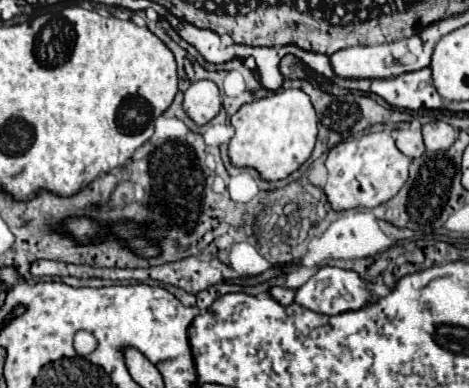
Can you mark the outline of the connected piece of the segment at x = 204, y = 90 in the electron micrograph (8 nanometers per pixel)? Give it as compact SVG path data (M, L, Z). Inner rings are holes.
M194 81L184 93L184 111L196 125L204 125L214 119L220 107L222 99L214 81Z

